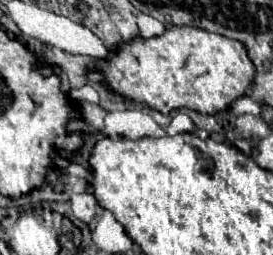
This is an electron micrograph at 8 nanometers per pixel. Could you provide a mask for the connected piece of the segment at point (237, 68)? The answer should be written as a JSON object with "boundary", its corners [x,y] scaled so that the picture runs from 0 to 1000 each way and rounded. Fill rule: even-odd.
{"boundary":[[[619,102],[590,141],[465,157],[385,243],[385,267],[341,259],[377,298],[385,337],[407,337],[421,369],[465,392],[531,400],[590,447],[619,447],[641,424],[692,424],[736,447],[817,439],[919,345],[934,290],[934,259],[883,165],[707,102]]]}

